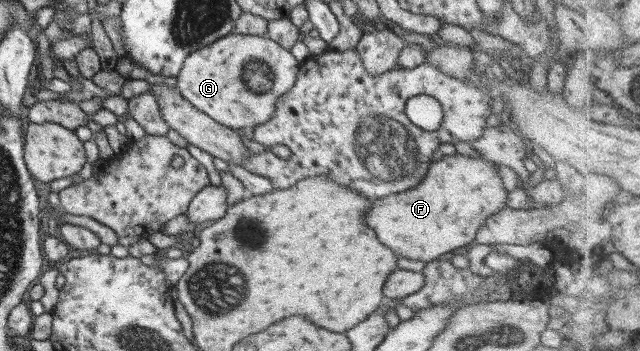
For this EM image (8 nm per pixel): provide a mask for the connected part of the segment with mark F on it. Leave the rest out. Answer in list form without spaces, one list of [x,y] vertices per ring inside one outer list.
[[[443,156],[441,160],[428,165],[426,175],[414,188],[404,192],[380,197],[380,200],[368,210],[366,224],[378,232],[378,240],[394,250],[397,256],[408,260],[421,260],[428,262],[439,258],[441,254],[451,252],[464,244],[473,242],[477,230],[490,216],[500,213],[506,208],[507,191],[502,188],[498,169],[492,163],[484,160],[482,156],[469,158],[468,156]]]

